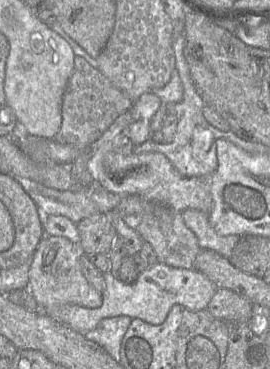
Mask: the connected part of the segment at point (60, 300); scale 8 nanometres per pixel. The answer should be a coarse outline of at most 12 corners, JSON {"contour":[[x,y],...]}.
{"contour":[[45,235],[28,289],[40,311],[99,308],[102,293],[82,273],[78,244]]}

